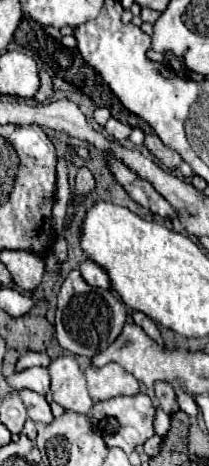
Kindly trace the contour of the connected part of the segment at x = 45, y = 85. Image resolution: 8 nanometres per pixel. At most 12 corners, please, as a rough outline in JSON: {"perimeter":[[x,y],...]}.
{"perimeter":[[42,70],[40,86],[34,100],[48,102],[52,98],[52,78]]}

